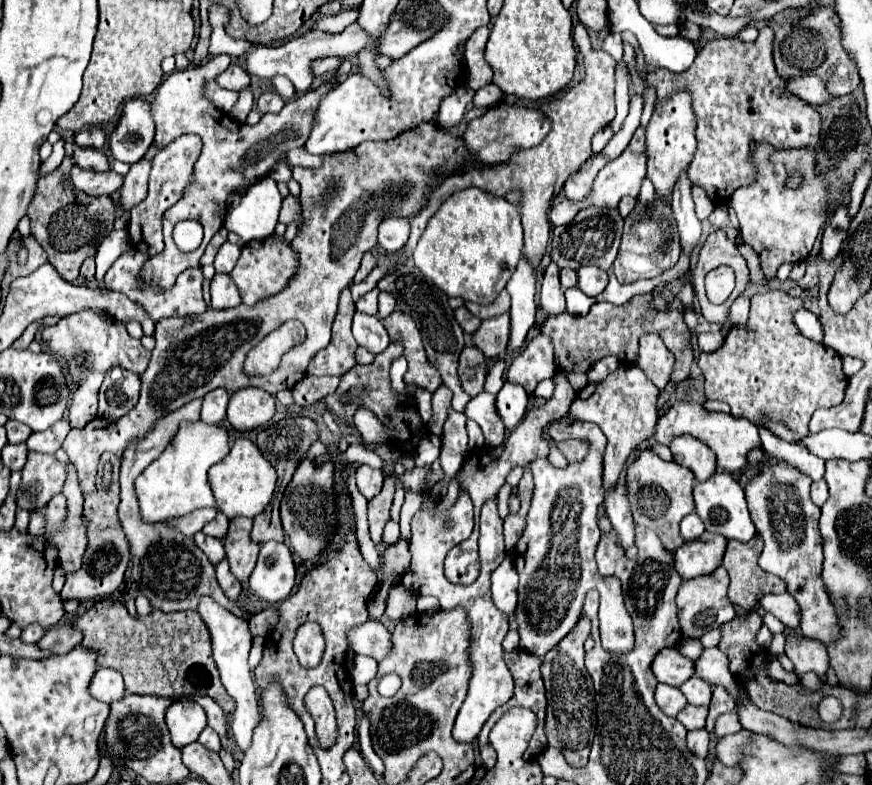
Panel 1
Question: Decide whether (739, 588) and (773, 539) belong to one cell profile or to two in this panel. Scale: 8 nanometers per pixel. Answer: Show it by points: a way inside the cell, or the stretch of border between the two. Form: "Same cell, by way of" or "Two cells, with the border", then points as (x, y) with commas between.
Two cells, with the border (757, 533), (763, 540), (763, 550), (758, 564), (764, 572), (769, 572), (782, 578), (786, 582), (787, 591)

